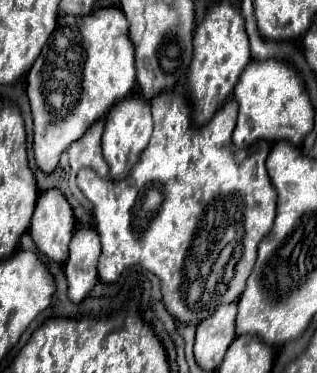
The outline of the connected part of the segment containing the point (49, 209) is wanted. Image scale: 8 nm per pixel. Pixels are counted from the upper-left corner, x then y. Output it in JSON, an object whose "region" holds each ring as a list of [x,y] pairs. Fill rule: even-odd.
{"region":[[[60,190],[42,192],[30,224],[30,236],[38,250],[62,264],[68,258],[68,244],[74,234],[72,206]]]}

